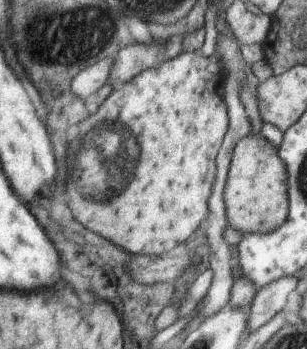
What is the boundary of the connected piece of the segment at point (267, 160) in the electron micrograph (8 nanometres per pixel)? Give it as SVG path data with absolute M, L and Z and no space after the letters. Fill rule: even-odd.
M249 133L243 139L237 141L232 153L227 181L223 189L223 201L225 202L226 218L229 225L243 234L271 233L279 229L285 223L287 217L287 173L283 175L283 159L277 157L277 149L263 139L262 133Z

